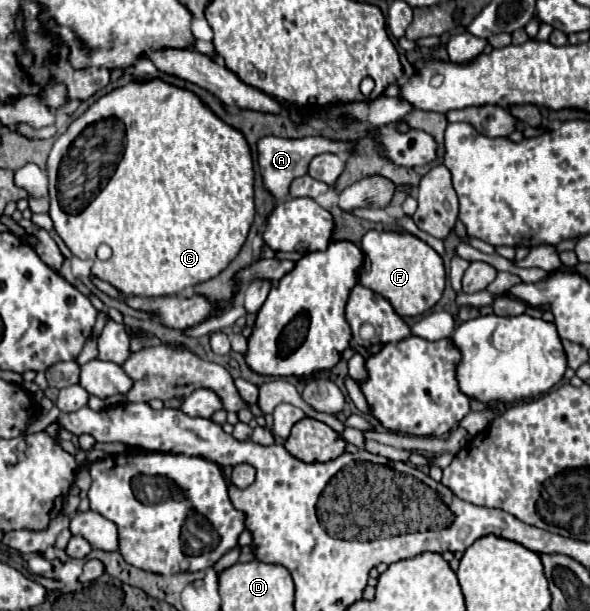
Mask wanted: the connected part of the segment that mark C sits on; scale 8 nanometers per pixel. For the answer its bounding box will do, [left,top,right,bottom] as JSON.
[47,78,255,296]

